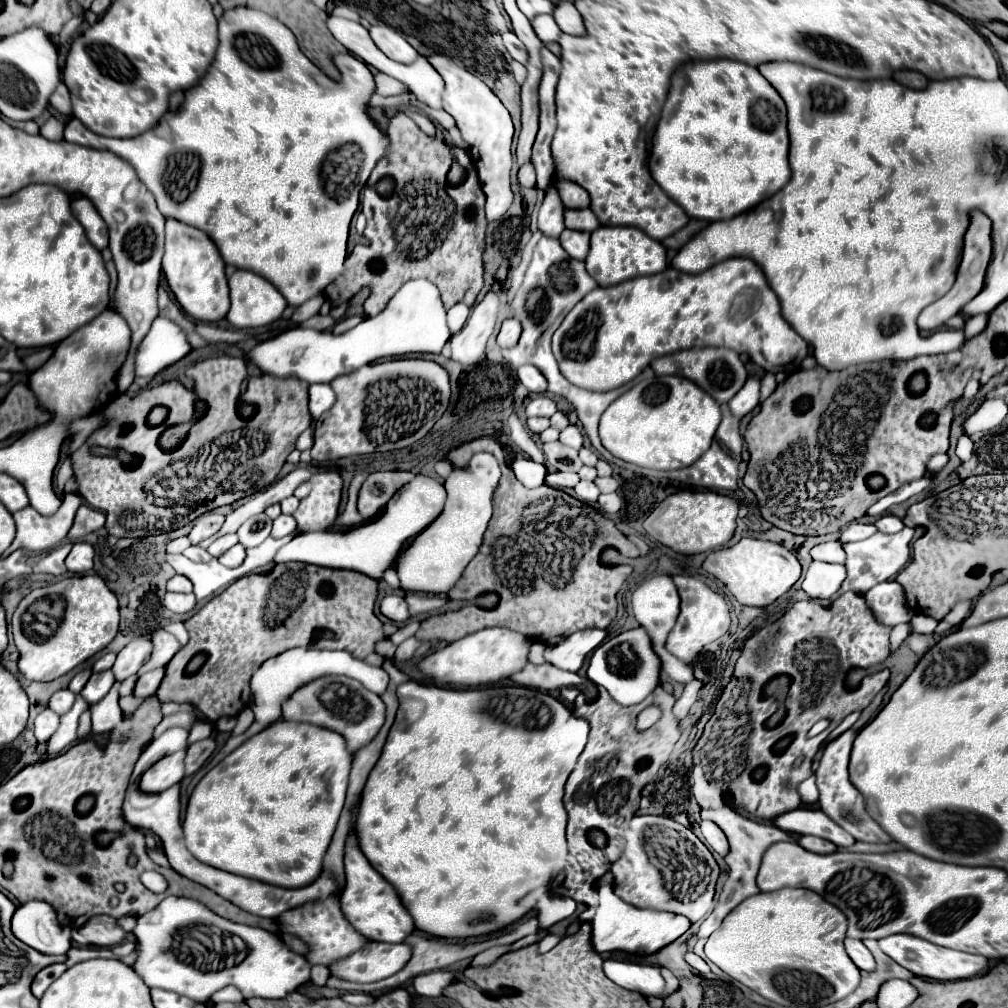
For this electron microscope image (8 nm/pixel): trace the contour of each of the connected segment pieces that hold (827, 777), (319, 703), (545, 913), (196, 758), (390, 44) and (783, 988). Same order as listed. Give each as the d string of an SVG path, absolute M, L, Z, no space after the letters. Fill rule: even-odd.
M847 729L845 733L841 733L837 739L829 741L823 749L821 761L819 761L819 769L815 771L817 777L817 789L819 789L819 807L823 809L825 815L829 815L837 825L841 825L847 833L851 833L857 841L867 841L867 843L889 843L891 837L885 835L883 829L879 829L879 825L867 815L865 811L865 803L861 793L851 785L849 781L849 773L847 773L847 765L849 765L849 753L851 753L851 743L855 739L857 731L855 729Z
M327 675L327 677L315 679L309 685L297 689L295 695L291 695L291 699L287 699L287 703L283 703L283 719L313 723L313 725L339 733L347 741L347 751L351 755L355 755L359 749L363 749L367 743L371 743L373 737L383 727L385 703L381 701L379 695L365 689L359 681L355 681L351 677Z
M543 893L537 901L537 919L539 919L539 939L543 939L547 935L547 929L567 917L571 917L575 913L577 903L569 897L557 897L551 893Z
M213 737L189 745L187 757L185 757L185 775L193 775L211 757L213 751L215 751L215 739Z
M385 23L369 27L369 33L371 33L373 41L377 43L377 47L387 57L391 57L391 59L395 59L399 63L413 63L419 57L419 53L395 29L391 29Z
M777 889L771 893L757 893L745 899L731 911L721 927L711 933L705 943L705 955L729 977L757 991L769 1001L787 1007L819 1007L845 999L859 985L859 969L845 953L843 939L847 931L847 917L815 891L807 889Z

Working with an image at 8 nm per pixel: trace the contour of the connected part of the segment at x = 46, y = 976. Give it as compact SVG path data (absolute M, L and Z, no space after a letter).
M55 963L55 965L49 965L49 967L45 967L45 969L41 969L39 973L37 973L37 977L35 977L35 981L33 981L33 985L31 985L31 991L33 991L33 995L37 997L37 999L41 999L41 995L45 993L45 989L65 971L67 967L65 967L65 963Z

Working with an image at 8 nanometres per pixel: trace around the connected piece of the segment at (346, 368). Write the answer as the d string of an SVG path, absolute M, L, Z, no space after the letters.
M413 279L389 299L381 313L363 319L357 327L343 335L322 334L296 326L257 343L249 353L245 353L245 359L255 363L263 373L275 377L297 377L307 383L329 383L337 375L357 371L359 367L383 357L441 353L449 337L451 333L445 323L445 307L441 303L439 289L427 279Z

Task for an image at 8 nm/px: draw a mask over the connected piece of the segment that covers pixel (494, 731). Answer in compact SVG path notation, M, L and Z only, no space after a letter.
M415 681L401 683L397 687L399 699L421 699L425 703L423 715L415 723L405 723L405 727L393 725L383 747L383 755L369 773L369 779L363 789L361 809L357 817L357 837L361 851L369 863L391 883L401 895L403 905L415 919L417 929L437 935L437 937L467 937L467 933L491 933L511 925L521 919L531 907L519 907L517 903L533 889L547 885L567 863L567 843L565 843L565 825L567 813L563 807L563 785L569 773L575 767L577 757L587 745L589 739L589 721L575 717L561 701L555 697L529 689L529 687L503 687L493 685L485 689L441 689L435 685L419 685Z

